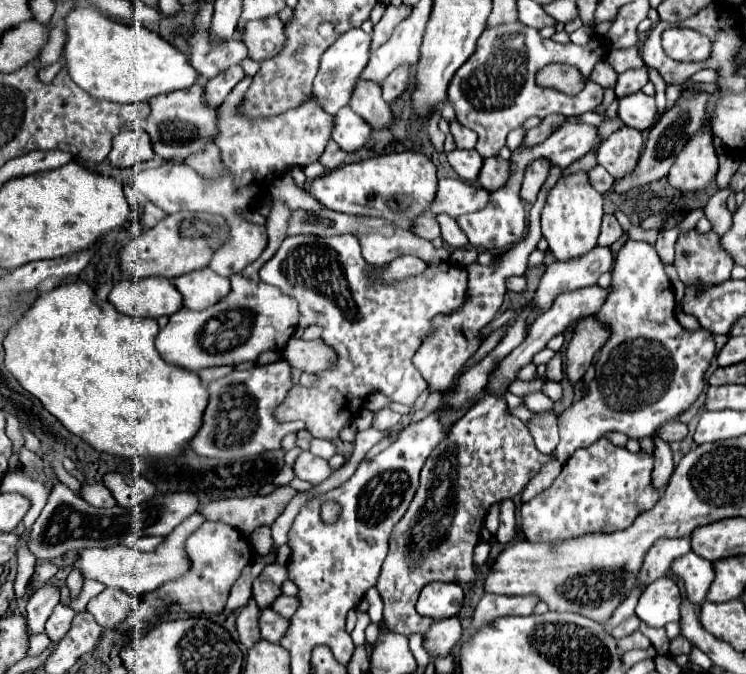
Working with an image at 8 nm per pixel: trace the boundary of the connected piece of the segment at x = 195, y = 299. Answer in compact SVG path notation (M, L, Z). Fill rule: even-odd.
M199 269L181 275L179 279L173 279L173 285L183 295L183 305L195 311L215 305L231 289L229 279L223 279L221 275L215 275L209 269Z

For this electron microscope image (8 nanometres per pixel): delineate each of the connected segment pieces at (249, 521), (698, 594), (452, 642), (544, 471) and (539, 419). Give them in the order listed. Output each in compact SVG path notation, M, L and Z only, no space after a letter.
M289 485L275 489L271 495L253 495L243 499L219 499L211 501L199 509L199 513L209 521L221 521L243 535L251 535L261 525L271 525L287 507L287 503L297 495Z
M689 551L687 555L675 559L671 563L667 575L677 577L677 579L681 579L685 583L687 595L697 605L697 609L699 609L699 603L705 599L707 587L711 585L713 577L715 577L711 561L695 555L693 551Z
M459 617L439 619L431 625L431 631L427 631L427 637L423 639L423 647L439 657L445 657L459 643L459 639L461 639Z
M549 461L541 467L541 471L527 483L527 487L523 489L523 501L533 499L535 495L539 495L541 491L549 489L551 483L555 481L555 477L561 473L561 463L559 461Z
M541 413L527 421L527 427L535 439L535 445L541 453L551 455L555 447L559 445L559 435L557 435L557 419L555 413Z

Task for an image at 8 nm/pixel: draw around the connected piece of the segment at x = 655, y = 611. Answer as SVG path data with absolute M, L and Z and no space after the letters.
M663 577L643 591L635 615L649 627L665 627L667 623L679 621L679 605L681 593L677 583Z

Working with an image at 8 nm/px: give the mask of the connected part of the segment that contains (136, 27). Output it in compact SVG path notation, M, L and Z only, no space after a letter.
M93 5L67 13L63 61L73 83L97 99L117 103L147 103L155 95L187 89L197 79L189 59L157 33L141 23L117 23Z

